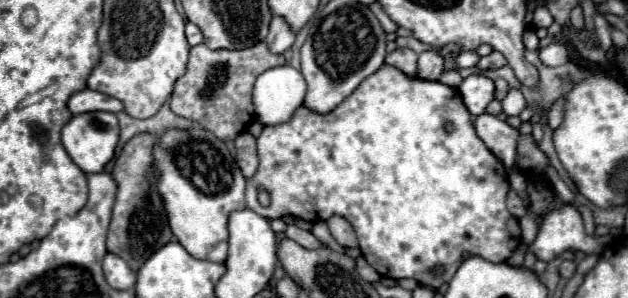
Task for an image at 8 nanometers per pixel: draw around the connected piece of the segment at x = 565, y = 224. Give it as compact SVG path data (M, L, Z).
M562 205L558 209L552 209L544 215L540 221L538 237L532 245L528 245L528 251L536 255L536 259L552 261L560 253L574 249L582 253L600 253L604 245L608 245L612 237L588 237L584 231L582 213L576 205Z

